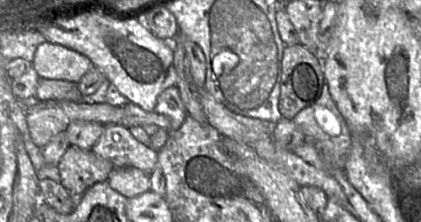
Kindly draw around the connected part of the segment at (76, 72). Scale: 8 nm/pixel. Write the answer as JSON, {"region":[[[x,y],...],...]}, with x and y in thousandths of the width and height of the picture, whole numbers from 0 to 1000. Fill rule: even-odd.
{"region":[[[105,189],[88,212],[71,293],[86,315],[95,356],[171,374],[185,374],[223,297],[207,252],[116,189]]]}

